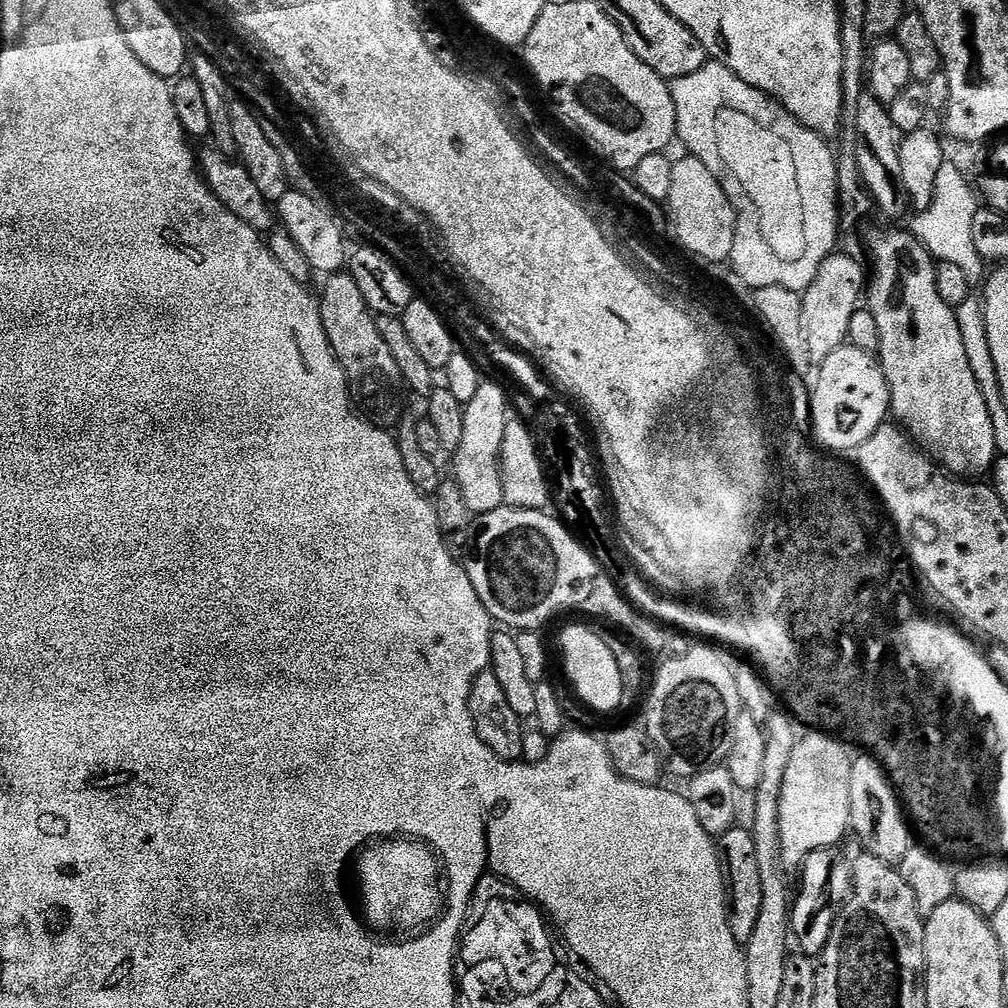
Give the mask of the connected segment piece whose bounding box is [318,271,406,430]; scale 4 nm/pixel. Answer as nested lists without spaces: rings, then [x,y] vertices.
[[[342,271],[327,277],[324,289],[318,292],[320,317],[326,330],[336,360],[344,368],[348,379],[348,390],[352,394],[355,407],[370,421],[385,430],[392,430],[405,419],[404,396],[406,385],[394,362],[394,354],[378,334],[376,316],[368,307],[358,282],[347,272]]]

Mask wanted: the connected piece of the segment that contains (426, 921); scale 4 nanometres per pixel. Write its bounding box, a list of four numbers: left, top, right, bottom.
[340,832,456,946]

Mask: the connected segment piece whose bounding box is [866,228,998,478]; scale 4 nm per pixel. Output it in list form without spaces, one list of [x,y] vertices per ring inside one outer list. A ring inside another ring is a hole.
[[[876,228],[868,236],[868,252],[872,255],[872,268],[870,264],[870,279],[866,284],[866,306],[874,314],[874,322],[878,322],[878,334],[880,335],[880,351],[878,359],[880,368],[884,372],[884,377],[888,383],[888,389],[892,395],[891,415],[894,417],[895,423],[945,473],[951,474],[956,478],[980,478],[980,476],[989,471],[995,465],[998,459],[996,443],[994,442],[994,426],[990,426],[990,410],[986,406],[986,398],[982,398],[982,390],[976,381],[974,370],[970,370],[970,358],[966,358],[966,346],[962,343],[962,330],[958,326],[958,318],[956,317],[956,309],[946,306],[946,302],[942,302],[942,294],[938,294],[938,282],[936,281],[937,261],[932,259],[931,254],[924,249],[924,244],[911,231],[900,228]]]

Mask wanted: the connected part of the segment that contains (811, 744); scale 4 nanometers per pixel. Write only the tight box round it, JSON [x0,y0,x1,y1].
[778,730,854,870]

